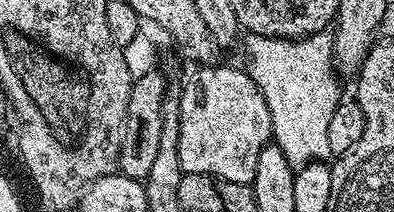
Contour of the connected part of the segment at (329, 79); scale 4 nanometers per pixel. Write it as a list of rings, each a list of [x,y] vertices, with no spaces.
[[[249,33],[245,38],[247,39],[246,50],[248,52],[248,58],[251,64],[251,66],[249,65],[250,76],[255,82],[257,82],[258,88],[264,94],[265,101],[268,102],[270,117],[272,118],[273,122],[273,130],[271,132],[273,141],[277,144],[278,148],[283,150],[284,156],[295,170],[303,168],[304,165],[327,159],[330,156],[330,147],[328,146],[328,123],[330,123],[330,121],[332,120],[332,114],[335,112],[341,99],[341,97],[339,97],[340,90],[338,88],[336,78],[332,74],[332,70],[334,71],[334,59],[331,41],[327,37],[326,39],[324,39],[320,36],[316,36],[314,38],[310,36],[305,38],[287,38],[261,36],[255,33]]]

